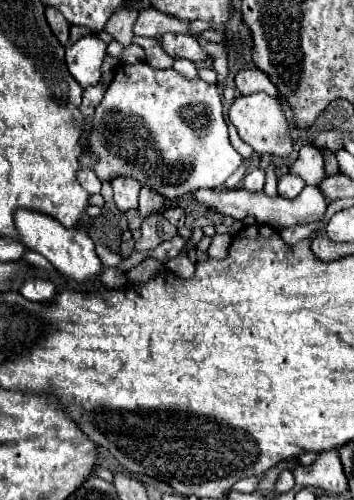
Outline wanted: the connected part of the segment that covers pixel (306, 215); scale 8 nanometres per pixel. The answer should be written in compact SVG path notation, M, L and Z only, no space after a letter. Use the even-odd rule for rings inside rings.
M306 185L298 198L286 200L282 196L268 196L264 192L246 192L244 188L234 190L222 190L222 188L200 188L192 194L192 198L198 204L204 204L206 208L214 208L220 214L232 216L234 220L244 220L246 216L256 218L258 224L270 224L272 228L286 228L286 226L298 226L298 224L310 224L324 216L326 202L323 194L317 186Z

